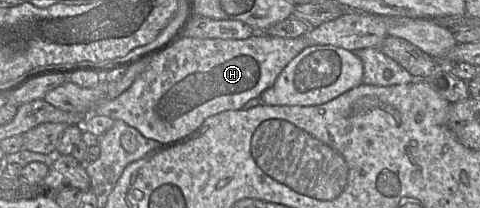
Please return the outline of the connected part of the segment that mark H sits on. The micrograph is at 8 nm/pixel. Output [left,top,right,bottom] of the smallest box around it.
[43,33,309,144]

